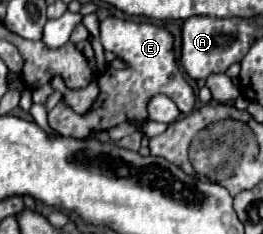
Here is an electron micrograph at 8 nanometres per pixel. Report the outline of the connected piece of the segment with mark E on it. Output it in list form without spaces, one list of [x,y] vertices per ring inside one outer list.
[[[107,18],[101,22],[101,44],[107,52],[115,52],[121,60],[129,62],[129,70],[113,70],[103,72],[99,76],[101,94],[89,108],[85,116],[75,114],[69,106],[59,102],[49,112],[49,126],[57,130],[61,136],[67,138],[87,138],[97,130],[109,130],[125,120],[131,122],[145,122],[147,120],[147,102],[153,94],[169,96],[183,114],[189,114],[195,104],[195,94],[187,80],[183,78],[181,70],[177,68],[173,56],[173,36],[153,24],[137,24],[131,20],[121,18]]]

